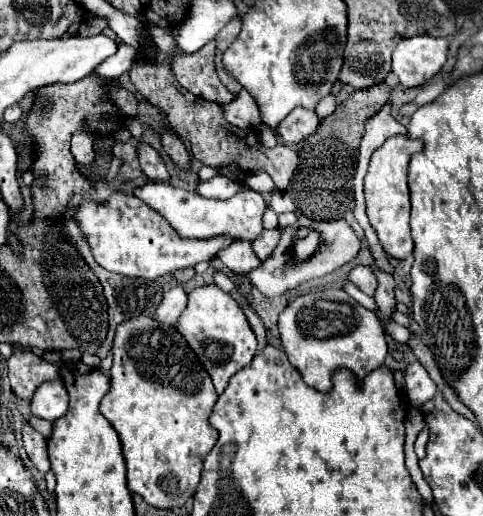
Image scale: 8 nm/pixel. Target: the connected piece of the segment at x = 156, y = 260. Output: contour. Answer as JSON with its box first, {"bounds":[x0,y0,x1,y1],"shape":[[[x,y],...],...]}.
{"bounds":[76,194,234,280],"shape":[[[114,194],[106,204],[94,204],[90,200],[84,200],[78,208],[76,218],[90,242],[96,262],[102,268],[122,276],[134,276],[144,280],[156,280],[158,276],[172,274],[202,260],[208,262],[220,250],[228,248],[234,242],[226,236],[206,240],[182,240],[172,230],[172,226],[164,218],[160,218],[160,214],[156,214],[136,196],[128,194]]]}

